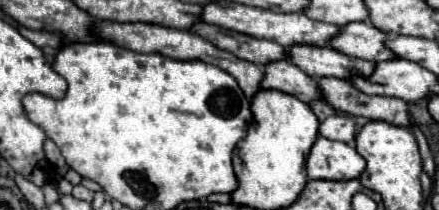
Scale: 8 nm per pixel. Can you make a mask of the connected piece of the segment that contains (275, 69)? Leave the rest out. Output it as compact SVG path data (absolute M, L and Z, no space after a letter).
M275 60L275 64L265 64L263 68L261 88L281 90L285 94L293 94L303 102L311 102L319 98L317 80L307 76L303 70L293 66L289 60Z

